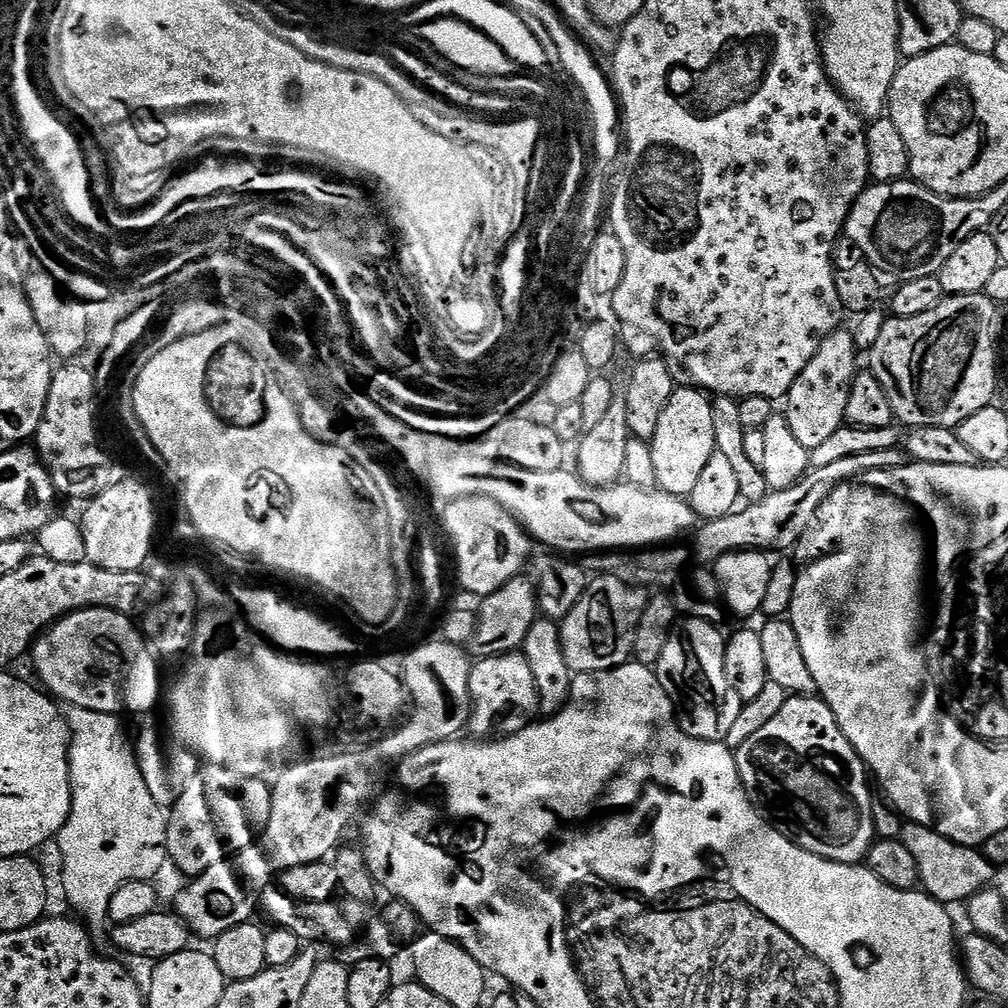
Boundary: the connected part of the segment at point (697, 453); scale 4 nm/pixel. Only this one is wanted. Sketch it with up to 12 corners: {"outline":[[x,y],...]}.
{"outline":[[677,387],[650,442],[659,487],[691,497],[717,452],[716,411]]}

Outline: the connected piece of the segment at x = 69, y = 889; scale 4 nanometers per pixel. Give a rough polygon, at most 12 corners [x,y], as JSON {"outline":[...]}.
{"outline":[[69,707],[64,896],[107,925],[169,863],[119,715]]}

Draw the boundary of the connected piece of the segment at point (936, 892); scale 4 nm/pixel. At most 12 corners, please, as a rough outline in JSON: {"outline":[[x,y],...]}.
{"outline":[[908,822],[923,891],[952,906],[993,883],[983,851]]}

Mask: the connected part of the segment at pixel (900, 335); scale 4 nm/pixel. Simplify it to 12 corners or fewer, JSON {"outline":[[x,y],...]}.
{"outline":[[1001,305],[885,319],[892,409],[956,428],[993,403]]}

